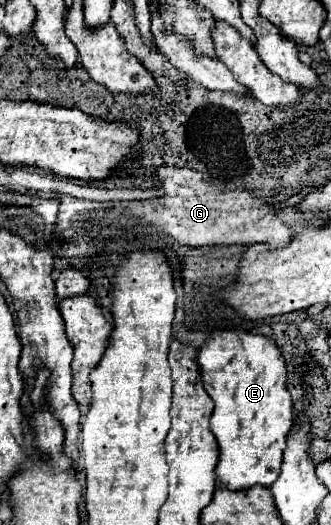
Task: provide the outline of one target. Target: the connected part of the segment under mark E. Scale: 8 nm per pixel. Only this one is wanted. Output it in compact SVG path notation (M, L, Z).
M217 331L211 335L197 355L205 391L215 401L211 415L211 431L219 443L219 465L215 469L217 481L229 489L249 489L253 485L271 487L281 473L281 457L285 439L293 425L293 399L287 391L285 359L271 337L241 331Z

